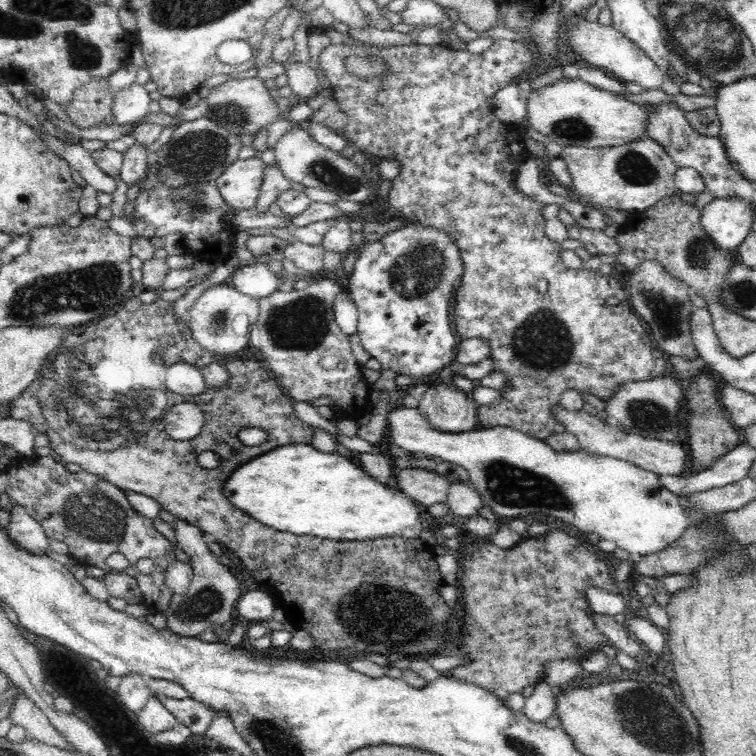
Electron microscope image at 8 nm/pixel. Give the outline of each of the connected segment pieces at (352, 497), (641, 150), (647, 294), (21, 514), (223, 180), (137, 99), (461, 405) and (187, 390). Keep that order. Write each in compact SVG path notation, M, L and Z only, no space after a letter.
M288 444L248 462L248 466L236 468L227 482L224 494L242 512L273 529L304 534L332 541L366 541L376 538L400 537L418 539L422 532L420 508L401 491L396 484L386 485L369 475L356 459L340 454L325 454L311 445Z
M652 137L604 149L563 146L559 157L566 161L575 190L589 202L602 204L602 207L635 213L645 211L661 198L677 194L675 174L678 165Z
M642 260L642 264L632 272L626 289L629 297L629 306L633 312L640 314L644 322L652 328L654 344L660 347L667 356L679 356L686 360L696 360L698 351L693 346L690 337L689 318L694 306L691 303L691 289L683 286L682 281L674 278L656 260Z
M18 507L10 513L10 522L4 528L4 533L13 544L35 556L46 554L51 541L36 518Z
M260 155L248 159L236 159L215 180L217 190L227 206L234 210L246 210L256 204L265 173Z
M134 83L125 86L114 95L112 104L113 122L122 126L134 126L146 119L149 114L149 105L152 102L144 85Z
M438 379L428 386L417 406L436 430L452 434L478 428L477 408L470 394Z
M184 361L169 367L165 385L171 392L184 396L205 394L208 388L201 370Z

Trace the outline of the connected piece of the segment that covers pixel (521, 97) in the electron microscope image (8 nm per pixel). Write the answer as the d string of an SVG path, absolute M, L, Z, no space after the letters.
M528 79L528 82L512 82L496 92L493 112L499 121L518 125L527 118L526 102L531 92L531 81Z

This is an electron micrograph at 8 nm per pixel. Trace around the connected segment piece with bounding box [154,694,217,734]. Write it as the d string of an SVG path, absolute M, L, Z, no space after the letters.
M154 694L160 702L172 713L178 722L190 727L192 734L204 734L208 726L212 724L212 719L216 718L217 712L208 705L195 701L189 696L185 699L175 699Z

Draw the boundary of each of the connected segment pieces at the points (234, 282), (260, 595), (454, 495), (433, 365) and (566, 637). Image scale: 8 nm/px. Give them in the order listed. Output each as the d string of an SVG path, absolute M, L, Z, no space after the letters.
M258 263L236 268L226 282L240 294L261 299L278 291L278 285L282 284L286 275L283 270L276 273L270 269L270 265Z
M250 590L238 599L235 615L248 620L257 620L266 623L272 617L272 612L278 604L270 592L264 590Z
M452 479L446 503L453 513L467 517L478 515L478 510L483 506L480 493L470 483Z
M410 224L410 226L405 226L386 233L376 242L364 244L364 246L358 250L358 253L359 256L354 264L353 273L348 278L350 284L346 292L354 302L359 315L357 337L360 346L363 347L372 358L381 363L382 369L392 370L392 372L402 376L437 378L445 367L450 366L454 362L460 341L456 339L456 335L454 335L454 330L452 329L452 322L450 322L450 317L448 317L450 302L452 302L452 291L455 289L456 285L460 284L460 278L463 275L463 262L460 261L459 248L455 246L455 241L452 241L452 238L448 237L448 234L444 232L440 233L439 230L429 228L429 226Z
M550 529L550 532L546 534L523 539L520 544L516 544L516 546L508 548L508 550L498 548L498 546L492 542L482 544L479 549L467 554L462 564L464 564L464 566L462 566L464 574L462 574L462 578L458 579L457 582L458 587L464 590L462 590L462 597L460 597L458 608L460 608L460 613L464 613L462 619L466 621L466 626L468 626L468 640L464 638L459 652L468 657L470 663L450 669L452 673L451 676L454 678L462 682L469 682L469 684L476 684L482 688L487 688L491 690L499 700L507 702L506 700L508 700L510 694L514 694L514 692L521 693L523 688L538 684L538 682L542 681L545 676L545 668L550 661L570 658L578 659L578 661L581 662L583 656L590 655L592 651L601 650L602 646L609 647L612 643L610 639L608 639L605 634L602 634L602 632L598 630L598 627L595 626L591 617L594 612L591 612L586 598L586 592L588 592L588 588L602 588L603 590L608 590L611 594L622 594L622 584L618 583L616 579L612 579L612 576L610 576L610 568L608 568L604 558L602 558L599 552L588 550L582 542L578 544L576 538L572 538L570 534L564 531Z

